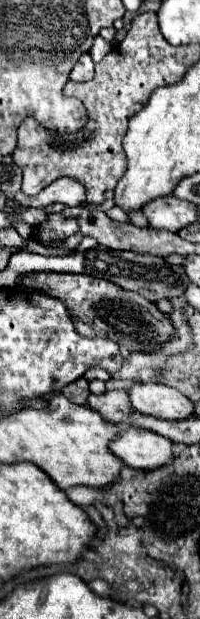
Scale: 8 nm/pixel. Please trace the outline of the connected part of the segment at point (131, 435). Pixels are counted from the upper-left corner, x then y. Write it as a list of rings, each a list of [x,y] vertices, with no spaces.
[[[131,425],[125,427],[121,435],[111,443],[111,451],[129,467],[151,471],[153,467],[161,467],[173,459],[173,447],[175,443],[171,439]]]

